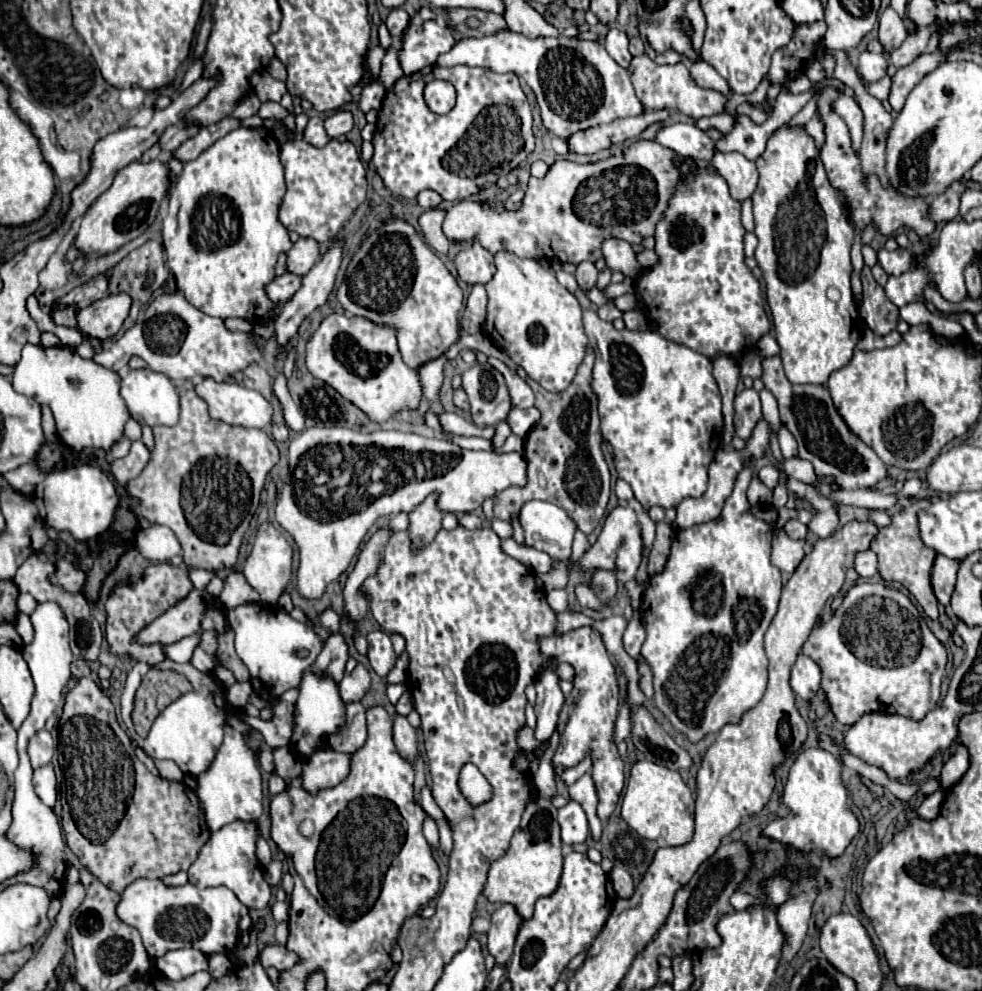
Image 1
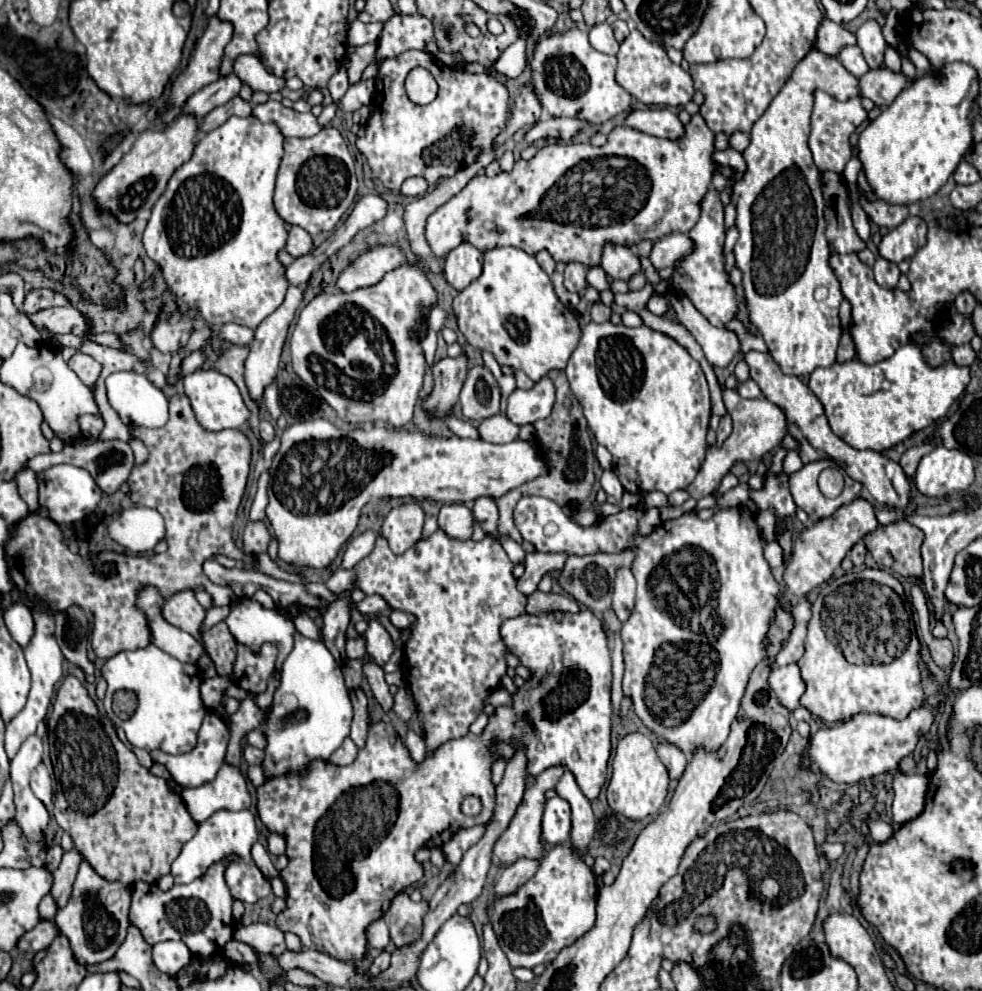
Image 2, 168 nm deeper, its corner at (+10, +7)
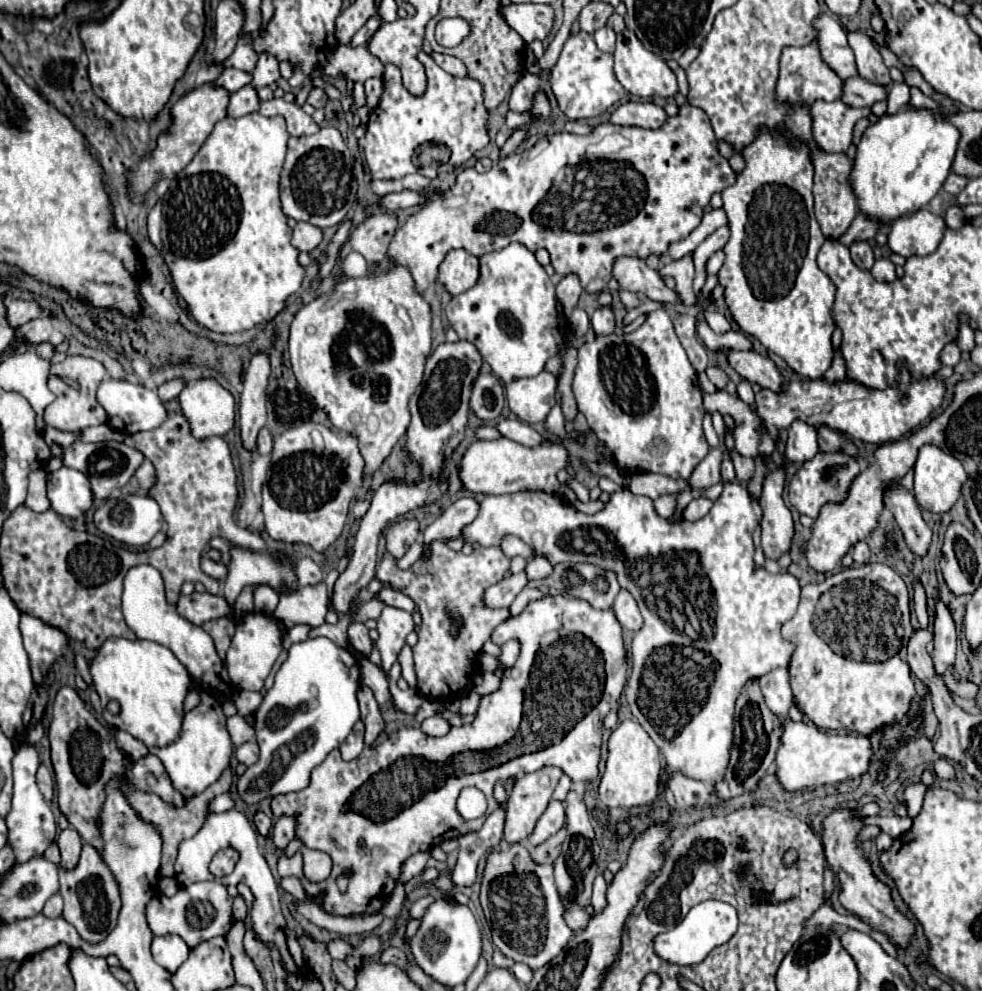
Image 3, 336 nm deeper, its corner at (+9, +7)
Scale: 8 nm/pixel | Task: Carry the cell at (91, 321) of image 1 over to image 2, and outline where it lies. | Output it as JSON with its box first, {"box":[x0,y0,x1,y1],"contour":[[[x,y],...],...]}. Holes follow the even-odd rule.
{"box":[30,305,90,337],"contour":[[[74,305],[66,307],[52,307],[48,311],[38,311],[30,315],[30,321],[40,329],[46,327],[52,333],[74,333],[84,337],[90,331],[88,317],[82,315]]]}

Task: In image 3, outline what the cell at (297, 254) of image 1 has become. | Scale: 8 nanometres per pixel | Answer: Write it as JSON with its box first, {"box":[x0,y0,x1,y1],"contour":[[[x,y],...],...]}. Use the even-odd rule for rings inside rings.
{"box":[291,223,323,251],"contour":[[[297,223],[297,227],[293,229],[293,239],[291,243],[299,249],[299,251],[313,251],[323,239],[323,233],[319,227],[311,225],[311,223]]]}

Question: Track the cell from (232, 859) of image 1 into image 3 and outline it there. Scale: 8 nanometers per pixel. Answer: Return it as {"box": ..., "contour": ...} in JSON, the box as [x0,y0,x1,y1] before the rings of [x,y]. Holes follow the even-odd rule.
{"box":[175,809,305,973],"contour":[[[235,809],[225,811],[225,813],[209,813],[203,827],[197,831],[197,835],[187,839],[185,843],[181,843],[179,857],[177,857],[177,863],[175,863],[175,879],[179,881],[179,885],[189,885],[189,883],[195,883],[195,881],[209,881],[209,879],[217,881],[217,877],[213,877],[213,873],[209,871],[209,861],[211,861],[213,853],[217,853],[219,849],[233,847],[239,853],[239,861],[235,863],[233,873],[227,875],[227,877],[221,877],[219,881],[225,883],[225,885],[245,883],[251,889],[251,893],[255,897],[255,901],[249,909],[251,931],[255,933],[255,937],[261,943],[271,943],[279,949],[281,965],[287,973],[303,973],[305,961],[303,961],[301,945],[297,941],[297,933],[287,925],[287,919],[285,919],[283,909],[281,909],[275,877],[273,877],[265,857],[259,851],[257,836],[255,825],[243,813],[239,813]]]}

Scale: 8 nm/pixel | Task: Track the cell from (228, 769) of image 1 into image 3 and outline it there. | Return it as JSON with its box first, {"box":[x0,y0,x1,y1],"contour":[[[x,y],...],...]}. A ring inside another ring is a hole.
{"box":[209,793,235,813],"contour":[[[225,793],[225,795],[219,795],[217,799],[213,799],[213,803],[209,803],[209,811],[211,813],[223,813],[223,811],[233,809],[233,805],[235,805],[235,801],[231,799],[229,793]]]}

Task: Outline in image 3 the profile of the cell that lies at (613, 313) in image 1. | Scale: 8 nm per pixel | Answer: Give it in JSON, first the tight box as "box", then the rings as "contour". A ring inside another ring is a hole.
{"box":[591,307,615,335],"contour":[[[611,307],[597,309],[593,313],[593,317],[591,317],[591,325],[593,325],[595,335],[609,335],[609,333],[613,333],[613,329],[615,329],[615,317],[613,317]]]}

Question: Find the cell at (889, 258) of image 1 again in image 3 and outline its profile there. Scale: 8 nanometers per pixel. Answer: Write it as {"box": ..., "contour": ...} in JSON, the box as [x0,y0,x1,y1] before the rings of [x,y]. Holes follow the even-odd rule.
{"box":[889,209,947,257],"contour":[[[919,209],[909,217],[901,217],[893,223],[889,233],[889,247],[893,253],[911,257],[911,255],[931,255],[945,233],[947,225],[941,215],[933,215],[927,209]],[[923,237],[923,243],[919,239]]]}

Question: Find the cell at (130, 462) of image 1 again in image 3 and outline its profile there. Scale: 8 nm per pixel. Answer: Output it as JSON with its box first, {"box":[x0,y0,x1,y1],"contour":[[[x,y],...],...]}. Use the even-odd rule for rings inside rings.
{"box":[63,441,145,499],"contour":[[[75,441],[71,447],[65,449],[63,465],[81,471],[89,479],[95,499],[107,499],[111,495],[111,491],[127,485],[127,481],[135,475],[137,467],[143,463],[143,459],[145,457],[143,457],[141,451],[137,451],[133,447],[127,447],[125,443],[119,443],[119,441],[105,441],[105,443]]]}

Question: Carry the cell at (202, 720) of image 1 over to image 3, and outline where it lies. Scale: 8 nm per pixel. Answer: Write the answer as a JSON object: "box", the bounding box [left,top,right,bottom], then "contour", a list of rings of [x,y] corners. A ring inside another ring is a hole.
{"box":[91,637,191,747],"contour":[[[109,637],[91,661],[91,677],[93,687],[101,697],[103,717],[107,723],[131,733],[147,747],[165,747],[177,739],[183,719],[183,699],[189,693],[191,677],[167,647],[155,641]],[[111,699],[119,701],[119,715],[111,715],[107,711],[107,703]]]}

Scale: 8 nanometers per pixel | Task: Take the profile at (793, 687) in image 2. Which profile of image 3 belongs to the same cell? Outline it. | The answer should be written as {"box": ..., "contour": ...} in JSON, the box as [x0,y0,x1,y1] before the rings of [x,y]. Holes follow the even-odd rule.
{"box":[757,669,793,715],"contour":[[[775,669],[763,677],[757,679],[763,699],[767,707],[775,715],[787,715],[789,707],[793,705],[793,693],[789,687],[789,671],[787,669]]]}

